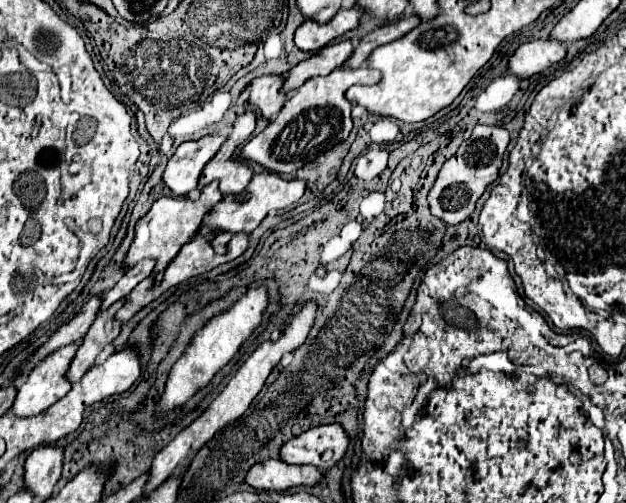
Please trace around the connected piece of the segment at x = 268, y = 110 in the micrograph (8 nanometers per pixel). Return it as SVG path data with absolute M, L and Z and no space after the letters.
M263 75L263 77L255 77L247 89L249 89L249 99L247 103L261 111L263 119L271 119L273 115L279 113L285 95L279 95L279 87L281 87L281 79L279 75Z

